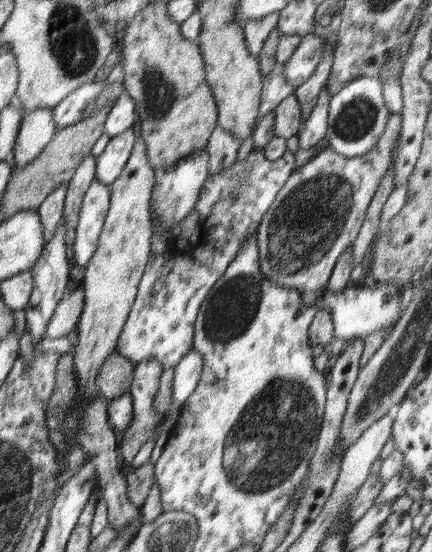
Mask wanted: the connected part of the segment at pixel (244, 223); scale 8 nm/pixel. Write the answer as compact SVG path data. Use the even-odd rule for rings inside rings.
M264 148L252 150L244 161L234 162L230 167L208 175L195 207L184 221L164 231L162 223L156 217L151 219L153 235L149 264L138 283L132 312L129 313L120 333L116 348L118 354L134 365L144 360L156 359L162 368L166 369L174 368L185 354L193 350L195 320L202 301L212 285L224 274L238 249L244 246L250 235L255 235L279 190L293 173L296 161L290 151L286 151L278 160L267 160Z

